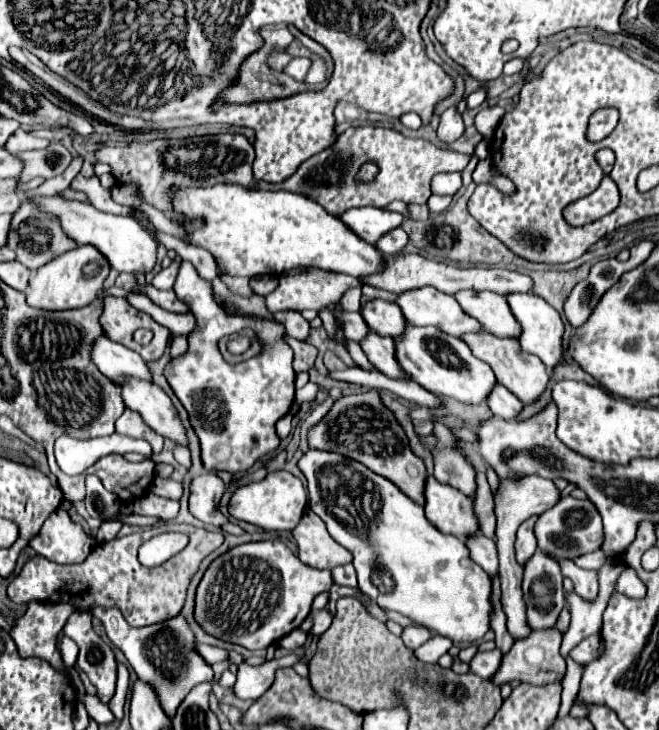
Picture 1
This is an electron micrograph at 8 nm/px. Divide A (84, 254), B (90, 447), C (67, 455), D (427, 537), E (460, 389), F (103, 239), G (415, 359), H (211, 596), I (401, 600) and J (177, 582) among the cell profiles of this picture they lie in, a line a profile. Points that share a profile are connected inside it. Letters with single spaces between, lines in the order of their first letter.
A
B C
D I
E G
F
H
J

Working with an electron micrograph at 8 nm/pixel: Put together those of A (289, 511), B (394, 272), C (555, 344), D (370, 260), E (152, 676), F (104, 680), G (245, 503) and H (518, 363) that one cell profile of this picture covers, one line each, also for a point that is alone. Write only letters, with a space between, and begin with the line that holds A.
A G
B
C
D
E
F
H

